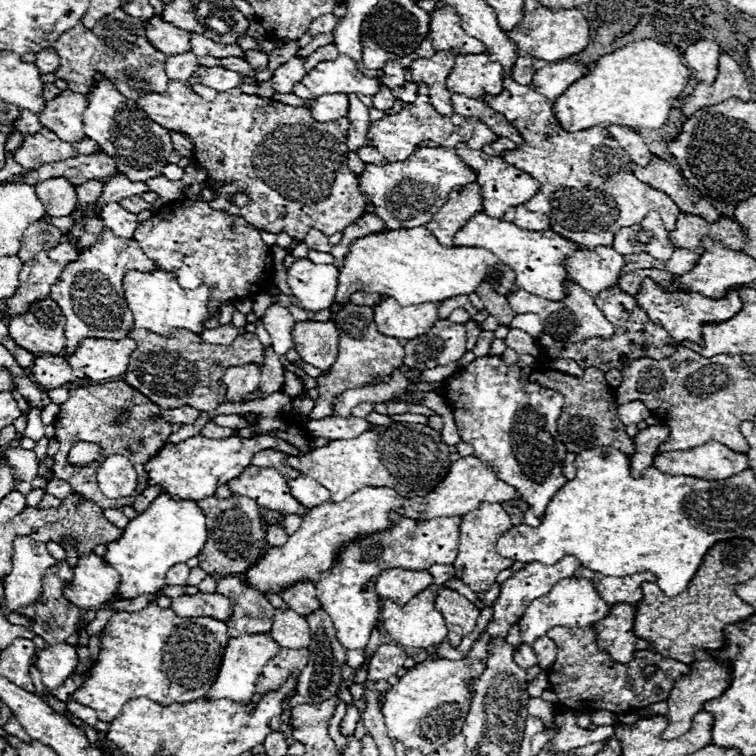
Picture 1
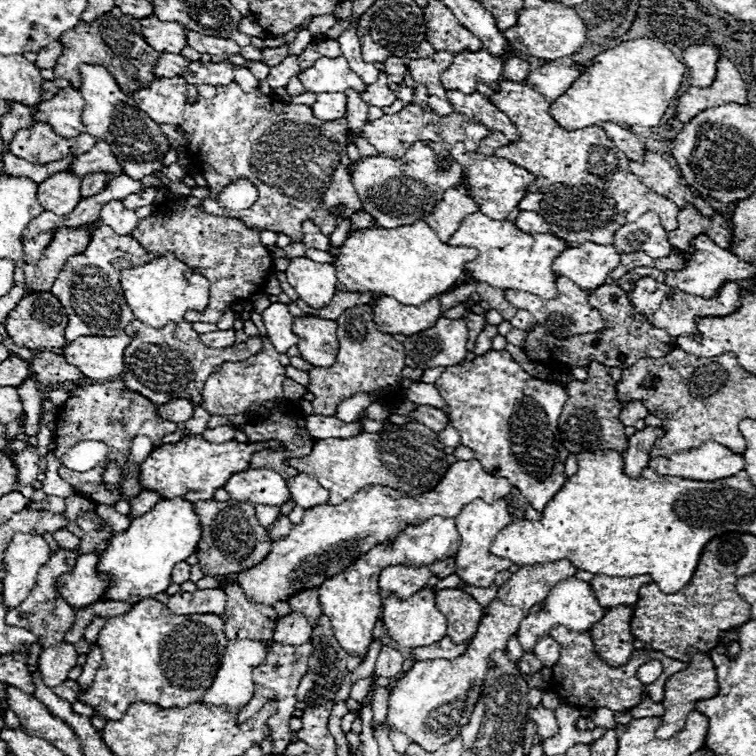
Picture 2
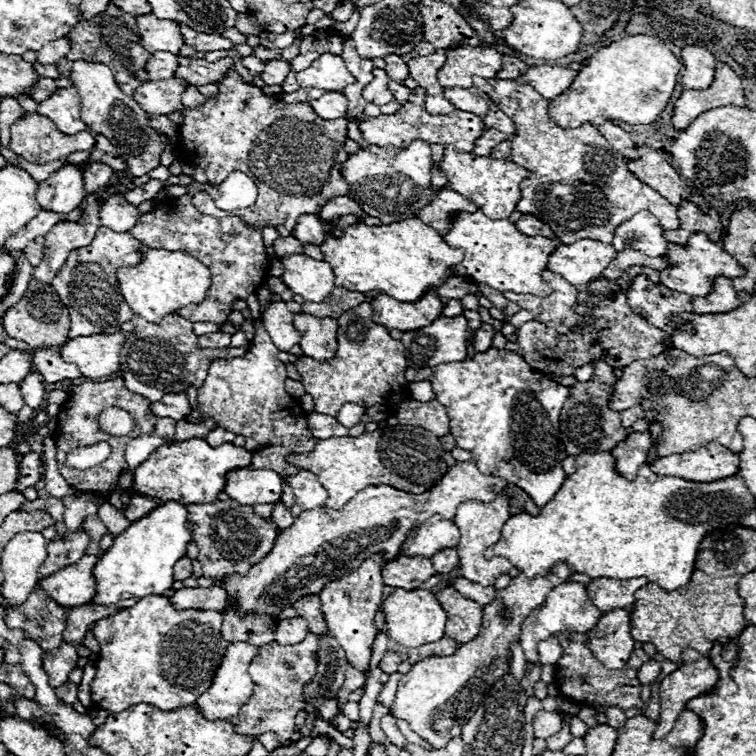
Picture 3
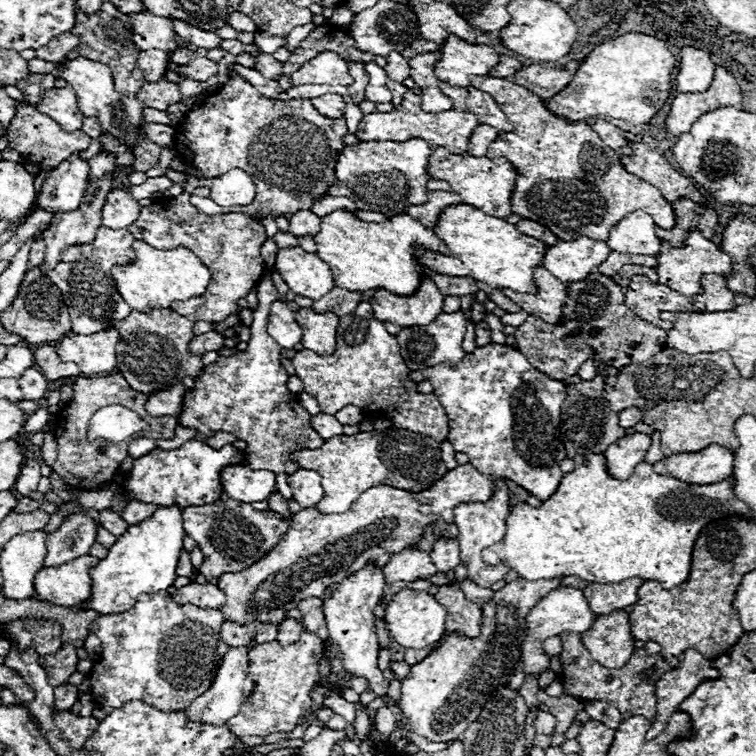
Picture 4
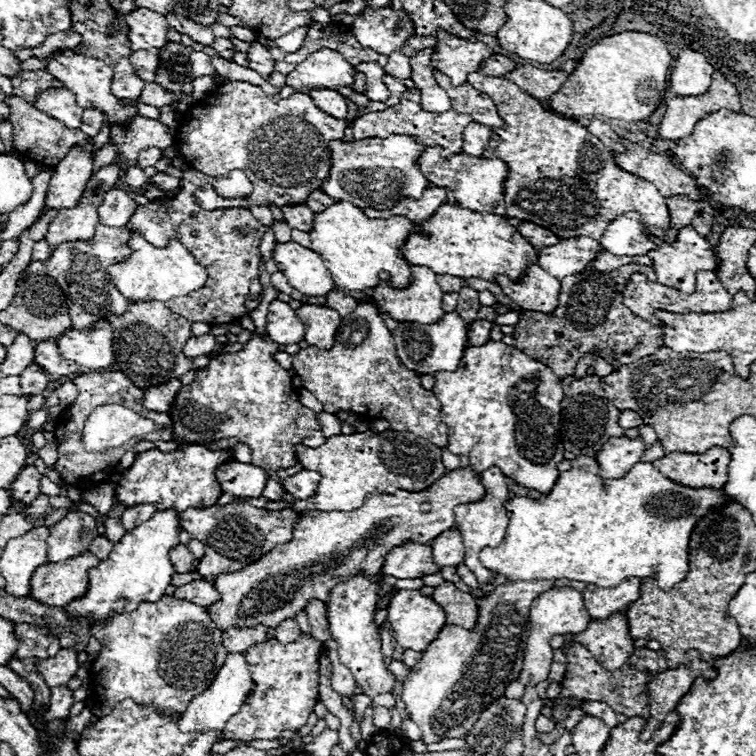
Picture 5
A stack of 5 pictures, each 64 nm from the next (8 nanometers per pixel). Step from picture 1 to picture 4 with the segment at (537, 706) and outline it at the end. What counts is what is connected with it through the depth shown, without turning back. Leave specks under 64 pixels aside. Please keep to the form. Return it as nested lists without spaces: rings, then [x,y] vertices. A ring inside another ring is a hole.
[[[538,712],[536,720],[534,720],[534,728],[538,734],[554,734],[556,728],[556,718],[550,712]]]

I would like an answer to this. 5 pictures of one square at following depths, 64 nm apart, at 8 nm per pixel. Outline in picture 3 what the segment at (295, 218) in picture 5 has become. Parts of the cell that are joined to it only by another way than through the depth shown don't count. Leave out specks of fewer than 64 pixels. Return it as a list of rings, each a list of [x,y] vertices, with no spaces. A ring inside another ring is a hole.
[[[300,216],[298,224],[294,228],[294,236],[302,242],[302,244],[316,244],[322,246],[324,244],[324,230],[322,230],[322,222],[316,216]]]

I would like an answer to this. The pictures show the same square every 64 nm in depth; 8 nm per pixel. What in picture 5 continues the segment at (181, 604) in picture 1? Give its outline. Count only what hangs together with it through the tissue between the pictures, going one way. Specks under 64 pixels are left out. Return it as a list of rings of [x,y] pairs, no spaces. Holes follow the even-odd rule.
[[[192,580],[190,584],[184,584],[176,588],[174,592],[176,600],[188,600],[198,606],[210,606],[220,602],[220,592],[206,580]]]

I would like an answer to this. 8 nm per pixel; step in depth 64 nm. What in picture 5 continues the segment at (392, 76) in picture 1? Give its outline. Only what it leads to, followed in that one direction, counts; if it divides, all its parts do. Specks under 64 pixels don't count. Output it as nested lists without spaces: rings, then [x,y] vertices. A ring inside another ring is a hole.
[[[400,50],[398,52],[392,52],[390,56],[388,56],[388,64],[384,66],[384,70],[390,74],[390,76],[394,76],[394,78],[398,78],[398,80],[406,80],[406,78],[410,78],[410,58],[408,56],[404,56]]]

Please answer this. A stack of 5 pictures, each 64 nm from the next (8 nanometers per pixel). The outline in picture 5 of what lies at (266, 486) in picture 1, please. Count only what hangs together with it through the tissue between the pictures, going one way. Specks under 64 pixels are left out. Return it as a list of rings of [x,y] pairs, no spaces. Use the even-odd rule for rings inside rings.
[[[230,462],[218,468],[218,482],[222,490],[236,498],[258,498],[266,488],[268,474],[264,468],[254,468],[252,464]]]

